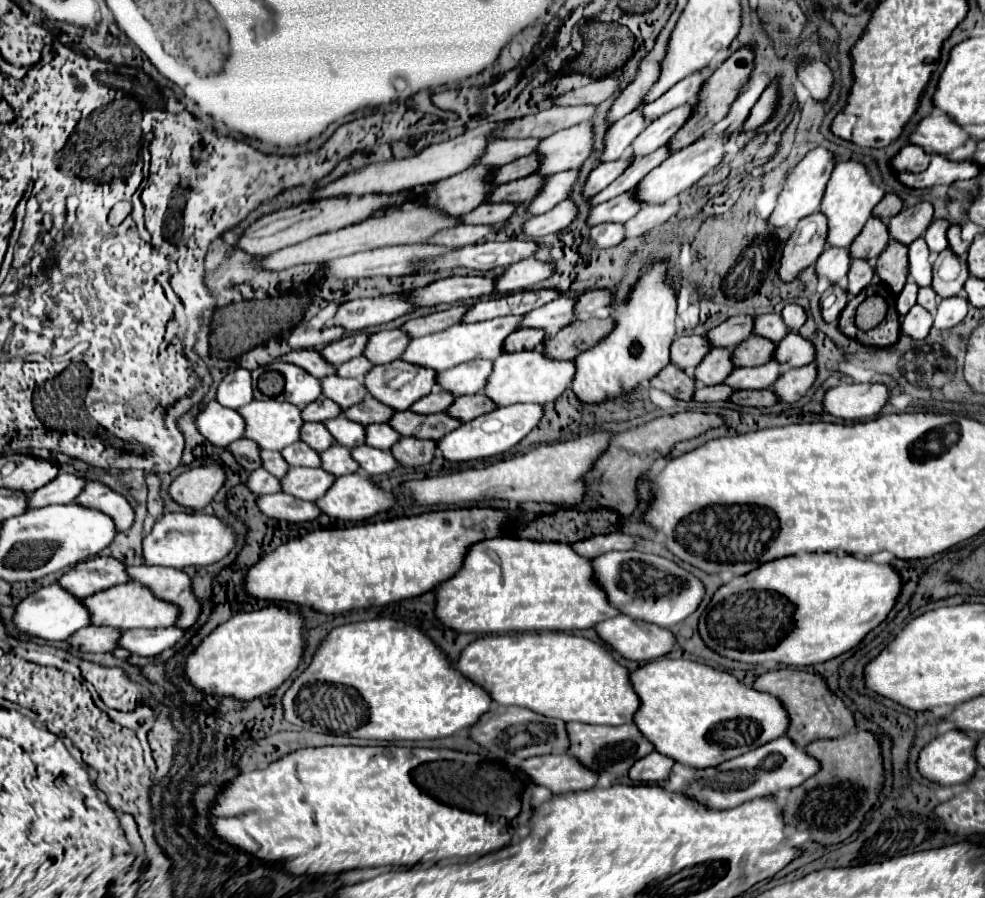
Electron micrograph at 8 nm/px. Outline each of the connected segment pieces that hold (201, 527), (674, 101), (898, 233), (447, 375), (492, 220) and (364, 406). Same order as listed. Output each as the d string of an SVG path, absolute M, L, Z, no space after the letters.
M202 512L164 514L144 538L144 560L156 566L208 566L224 560L236 548L236 530L222 518Z
M708 68L700 70L700 72L694 72L692 76L686 76L684 80L680 80L676 86L672 86L668 92L664 92L658 100L646 104L642 108L644 116L648 118L648 122L652 122L654 118L658 118L660 114L680 106L680 104L688 104L688 102L694 102L696 96L700 94L700 88L704 84L704 72Z
M922 200L910 208L904 208L896 216L888 218L888 230L890 236L902 244L912 244L918 236L922 236L928 228L928 224L934 218L934 208L930 202Z
M476 359L468 364L460 364L456 368L438 372L438 384L452 392L454 396L464 394L478 394L484 392L488 378L492 374L493 361L488 359Z
M492 202L482 204L480 208L464 214L466 224L496 224L506 222L516 212L516 204L512 202Z
M368 394L360 404L346 408L344 414L350 416L350 420L356 420L356 422L368 426L374 422L388 422L394 416L394 410Z

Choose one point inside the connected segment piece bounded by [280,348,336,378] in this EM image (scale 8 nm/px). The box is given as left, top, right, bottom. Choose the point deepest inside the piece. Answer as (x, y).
(312, 360)

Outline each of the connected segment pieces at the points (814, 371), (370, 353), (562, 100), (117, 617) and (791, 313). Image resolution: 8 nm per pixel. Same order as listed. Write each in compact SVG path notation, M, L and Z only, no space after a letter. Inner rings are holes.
M814 362L802 368L790 368L784 370L784 376L780 376L780 382L776 382L774 388L776 392L780 392L782 402L796 402L810 390L816 376L818 376L818 366Z
M402 328L372 334L372 340L368 340L364 356L368 356L368 360L372 360L374 364L388 364L404 354L410 340L412 338Z
M604 76L604 78L596 78L592 80L588 86L572 90L568 94L562 94L556 104L568 104L568 106L576 106L576 104L600 104L606 98L610 98L620 86L620 76Z
M132 582L132 584L120 584L116 588L108 588L104 592L98 592L96 596L88 596L84 598L84 604L88 604L90 612L94 614L92 624L100 626L100 624L108 624L108 626L116 626L122 630L130 630L130 628L166 628L166 626L174 626L182 614L180 606L158 598L148 586Z
M786 304L786 308L782 310L782 316L784 316L784 322L788 324L790 330L800 330L800 326L806 322L806 310L800 306L800 304Z

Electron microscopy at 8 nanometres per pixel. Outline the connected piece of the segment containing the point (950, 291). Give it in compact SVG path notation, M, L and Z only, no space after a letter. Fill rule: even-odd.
M934 274L934 280L932 280L932 288L936 290L936 294L940 298L950 298L950 296L956 296L958 292L962 292L964 288L964 282L968 280L968 274L962 274L960 278L956 278L954 282L944 282L938 274Z

